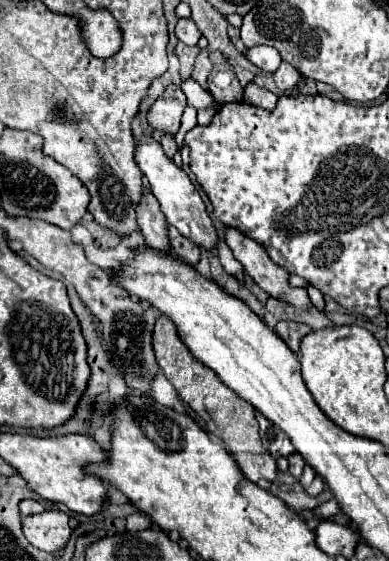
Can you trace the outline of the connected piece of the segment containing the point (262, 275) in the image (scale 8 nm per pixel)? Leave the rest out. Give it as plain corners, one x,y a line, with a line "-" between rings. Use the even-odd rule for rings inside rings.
228,228
224,238
234,258
244,266
246,274
272,298
282,300
288,306
294,306
298,310
312,308
306,288
292,288
288,282
288,276
290,276
288,270
278,264
272,264
270,256
258,242
250,240
248,236
240,234
234,228

